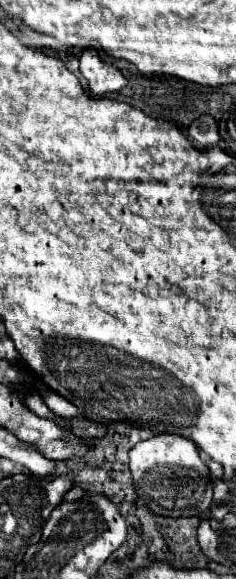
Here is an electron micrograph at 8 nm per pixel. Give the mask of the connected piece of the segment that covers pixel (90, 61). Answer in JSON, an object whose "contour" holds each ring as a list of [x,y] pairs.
{"contour":[[[84,49],[80,55],[80,73],[86,77],[88,87],[94,95],[112,93],[126,85],[124,75],[114,67],[104,63],[96,49]]]}

